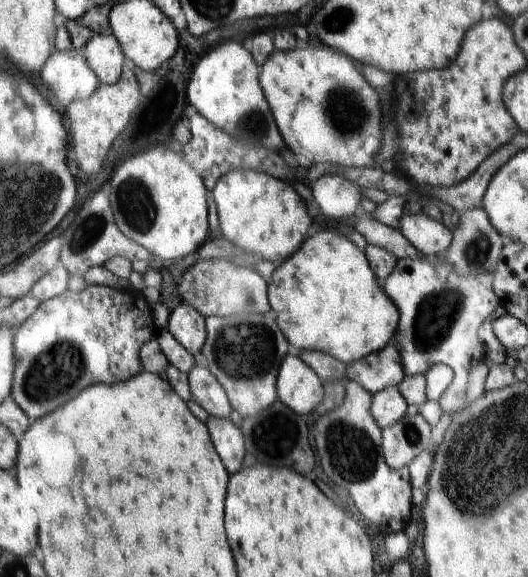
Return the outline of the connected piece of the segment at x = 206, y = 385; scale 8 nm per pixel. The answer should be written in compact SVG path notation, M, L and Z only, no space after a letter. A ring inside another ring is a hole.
M194 366L188 377L191 399L199 403L210 416L229 419L233 409L227 393L210 370Z

